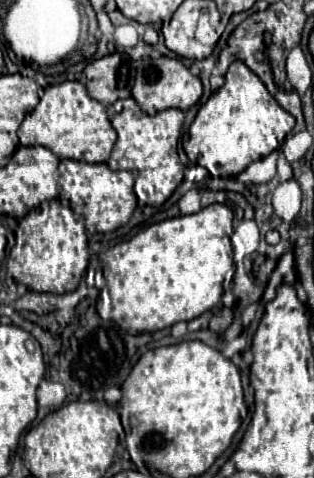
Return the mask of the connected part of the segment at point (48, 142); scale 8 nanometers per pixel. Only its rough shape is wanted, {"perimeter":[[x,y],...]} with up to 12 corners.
{"perimeter":[[85,85],[45,87],[21,146],[107,163],[117,139]]}

